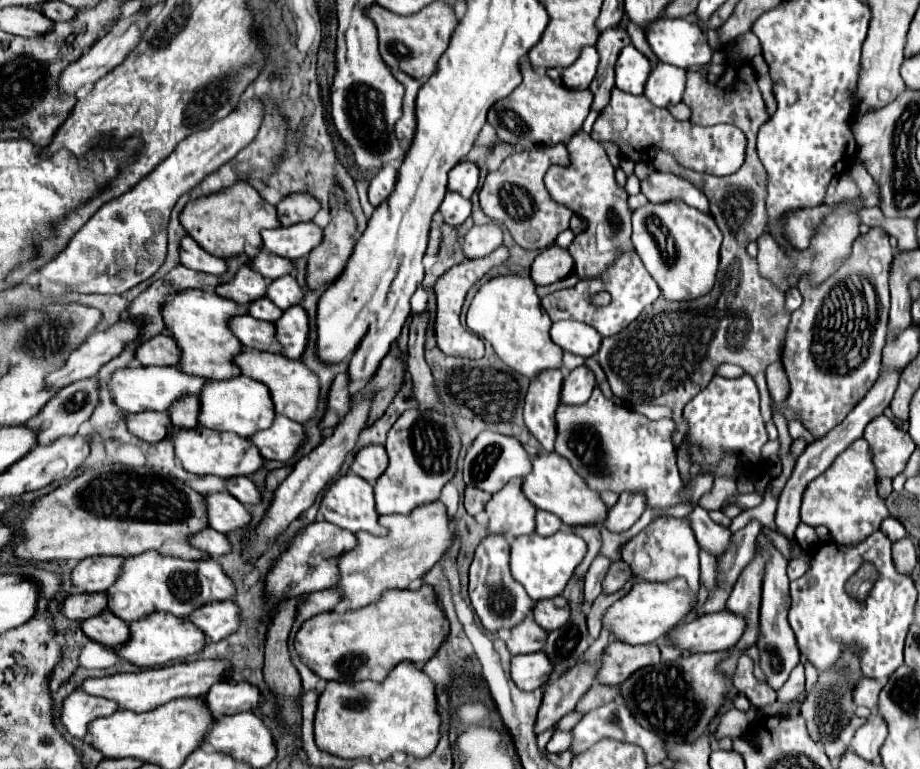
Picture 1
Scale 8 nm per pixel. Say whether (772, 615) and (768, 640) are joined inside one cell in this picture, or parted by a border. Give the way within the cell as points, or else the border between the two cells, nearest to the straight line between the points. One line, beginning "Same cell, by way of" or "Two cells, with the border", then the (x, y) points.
Same cell, by way of (767, 628)

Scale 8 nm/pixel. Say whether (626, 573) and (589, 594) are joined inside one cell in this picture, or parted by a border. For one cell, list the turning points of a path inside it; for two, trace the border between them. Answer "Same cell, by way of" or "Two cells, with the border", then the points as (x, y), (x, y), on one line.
Two cells, with the border (603, 593), (602, 582), (604, 581), (604, 578), (606, 577), (606, 574), (608, 573), (608, 570), (610, 569), (610, 566), (612, 565), (613, 561)

